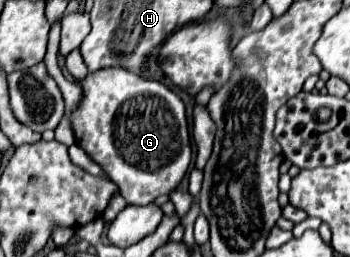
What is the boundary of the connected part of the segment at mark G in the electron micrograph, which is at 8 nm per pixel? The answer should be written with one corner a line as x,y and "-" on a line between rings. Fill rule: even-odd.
116,67
96,71
96,75
88,73
88,77
80,85
84,89
84,97
80,107
72,113
72,129
76,135
76,143
118,185
120,195
130,205
148,205
156,197
168,195
172,189
176,189
192,161
186,109
182,99
160,81
132,75
130,71
120,71

